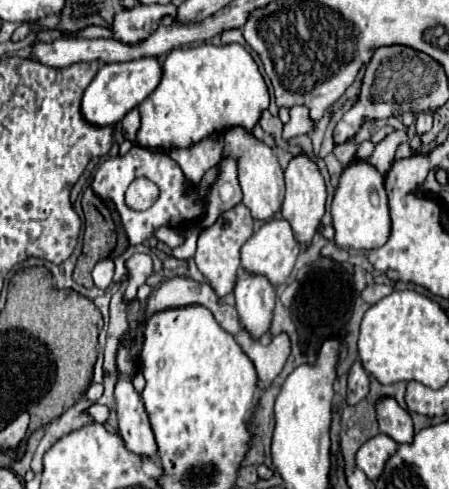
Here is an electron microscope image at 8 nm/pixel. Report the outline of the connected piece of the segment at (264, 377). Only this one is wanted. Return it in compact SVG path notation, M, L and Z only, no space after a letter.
M240 330L236 334L236 340L256 366L258 388L266 390L280 374L286 358L290 356L290 350L292 350L290 336L282 332L278 336L272 336L268 344L262 344L260 340L252 340L252 334L248 330Z

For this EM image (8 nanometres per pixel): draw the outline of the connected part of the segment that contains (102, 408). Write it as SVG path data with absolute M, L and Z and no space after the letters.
M92 404L90 408L86 408L84 410L86 414L90 414L96 422L100 422L100 424L104 424L106 420L108 420L108 416L110 416L110 408L106 406L106 404Z

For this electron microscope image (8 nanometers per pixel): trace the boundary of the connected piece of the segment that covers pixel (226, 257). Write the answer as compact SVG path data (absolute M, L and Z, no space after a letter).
M236 204L232 212L224 212L224 216L220 216L220 220L212 224L212 228L204 228L198 236L198 250L196 250L194 262L198 270L210 280L214 292L220 298L234 290L236 274L240 270L240 248L254 234L252 226L254 222L252 222L252 214L248 212L248 208L244 204Z

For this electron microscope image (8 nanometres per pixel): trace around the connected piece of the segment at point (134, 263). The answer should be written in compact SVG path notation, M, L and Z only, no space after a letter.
M134 254L126 262L126 268L128 268L128 288L124 292L124 304L130 304L136 298L138 288L152 274L152 258L148 254Z

